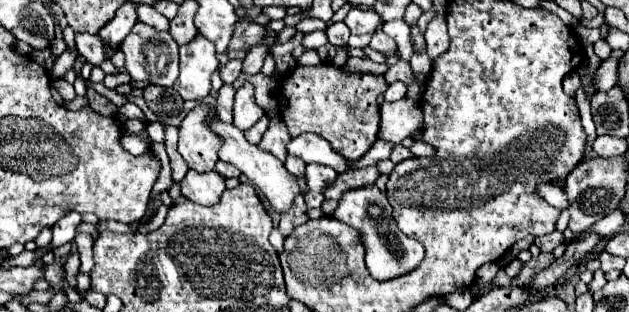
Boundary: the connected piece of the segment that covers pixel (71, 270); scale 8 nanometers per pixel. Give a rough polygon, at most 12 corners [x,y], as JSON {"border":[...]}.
{"border":[[70,252],[66,258],[66,279],[77,290],[80,254]]}

